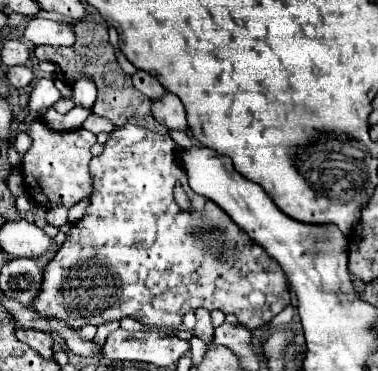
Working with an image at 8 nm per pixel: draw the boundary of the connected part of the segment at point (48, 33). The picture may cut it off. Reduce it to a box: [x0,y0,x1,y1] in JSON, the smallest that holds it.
[24,18,76,46]

